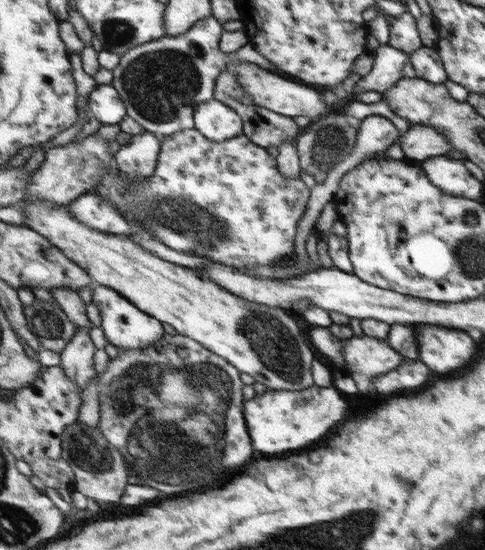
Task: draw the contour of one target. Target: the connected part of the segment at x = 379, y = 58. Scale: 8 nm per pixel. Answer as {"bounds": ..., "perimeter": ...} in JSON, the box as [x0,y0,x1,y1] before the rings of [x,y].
{"bounds":[353,45,410,96],"perimeter":[[[379,45],[374,51],[372,69],[356,82],[353,93],[360,96],[364,92],[391,90],[403,78],[405,62],[410,55],[389,45]]]}

